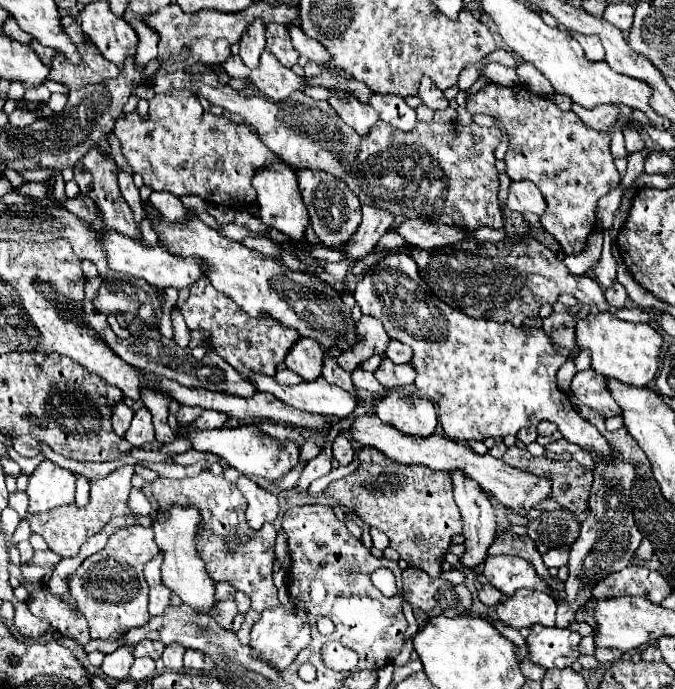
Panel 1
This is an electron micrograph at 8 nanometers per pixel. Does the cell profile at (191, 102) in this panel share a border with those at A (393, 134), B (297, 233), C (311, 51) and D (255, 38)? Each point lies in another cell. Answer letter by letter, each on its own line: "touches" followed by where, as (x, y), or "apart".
A: touches (263, 141)
B: touches (256, 172)
C: apart
D: apart

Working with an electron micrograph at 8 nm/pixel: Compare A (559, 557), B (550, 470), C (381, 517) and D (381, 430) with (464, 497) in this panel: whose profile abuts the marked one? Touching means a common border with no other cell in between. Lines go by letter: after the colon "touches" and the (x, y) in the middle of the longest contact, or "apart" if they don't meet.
A: apart
B: apart
C: touches (452, 491)
D: touches (469, 478)

